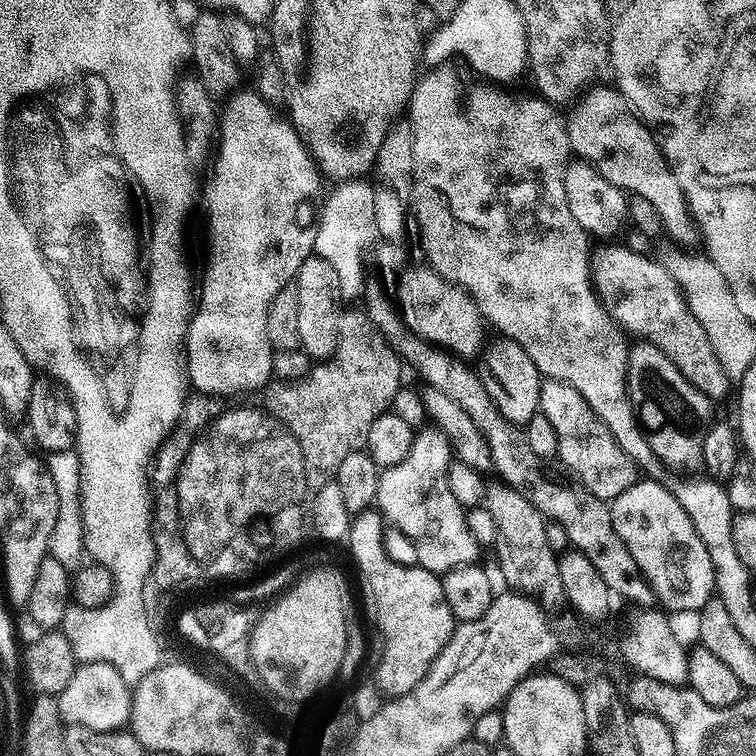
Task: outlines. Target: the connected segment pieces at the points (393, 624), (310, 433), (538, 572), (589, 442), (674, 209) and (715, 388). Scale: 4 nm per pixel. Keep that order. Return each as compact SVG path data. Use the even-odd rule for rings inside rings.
M379 511L355 513L346 547L352 551L360 570L359 579L370 586L372 600L382 607L384 627L379 635L384 638L384 657L379 657L374 668L375 683L385 687L386 692L396 693L414 688L426 678L434 658L438 658L458 622L452 617L450 606L446 606L441 577L415 563L399 564L384 545L384 528L386 524Z
M364 322L356 333L345 331L334 354L323 362L313 363L311 370L302 378L273 379L263 389L262 395L268 403L266 412L280 420L292 432L298 446L301 447L307 468L305 476L309 489L315 490L335 481L338 466L342 466L347 456L361 451L367 445L370 422L374 422L374 418L391 409L394 394L402 387L400 360L396 357L395 350L388 345L384 335L385 333L375 324Z
M503 482L488 484L484 495L483 507L494 514L498 526L499 543L495 545L496 560L500 563L500 572L509 589L525 596L531 596L541 605L561 603L564 600L562 574L558 574L560 556L550 550L550 541L546 539L546 518L522 494L518 494Z
M545 379L540 385L541 414L548 419L550 426L554 426L554 434L558 434L558 450L556 456L561 460L567 471L586 489L600 500L610 502L622 494L622 490L635 484L638 479L636 463L614 442L614 434L606 430L606 426L590 410L586 398L574 390L564 380Z
M608 86L589 89L571 109L573 112L567 113L566 127L573 153L587 164L593 164L606 182L614 182L629 197L646 198L658 210L664 231L669 237L672 235L674 243L692 244L700 240L701 230L688 211L682 186L678 186L678 178L674 178L668 167L652 129L633 112L619 90L604 87Z
M616 242L611 244L614 245L610 248L595 249L592 257L593 283L605 310L625 333L633 332L636 338L645 338L647 343L658 346L658 350L678 366L686 382L706 394L709 400L726 399L728 391L734 388L733 377L728 376L722 362L718 362L718 354L714 354L714 346L710 346L702 322L694 318L671 271L632 248L623 248Z

